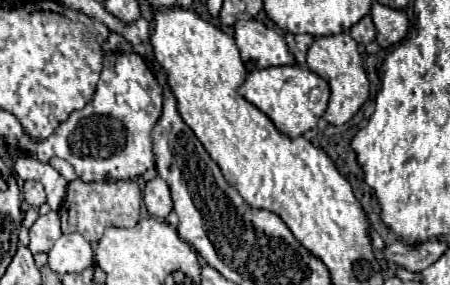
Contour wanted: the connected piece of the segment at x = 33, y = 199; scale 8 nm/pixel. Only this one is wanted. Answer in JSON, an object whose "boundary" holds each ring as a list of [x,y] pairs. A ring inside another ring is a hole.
{"boundary":[[[35,180],[25,182],[23,196],[25,196],[25,202],[33,208],[39,208],[41,204],[45,204],[45,190],[43,190],[41,182],[35,182]]]}

